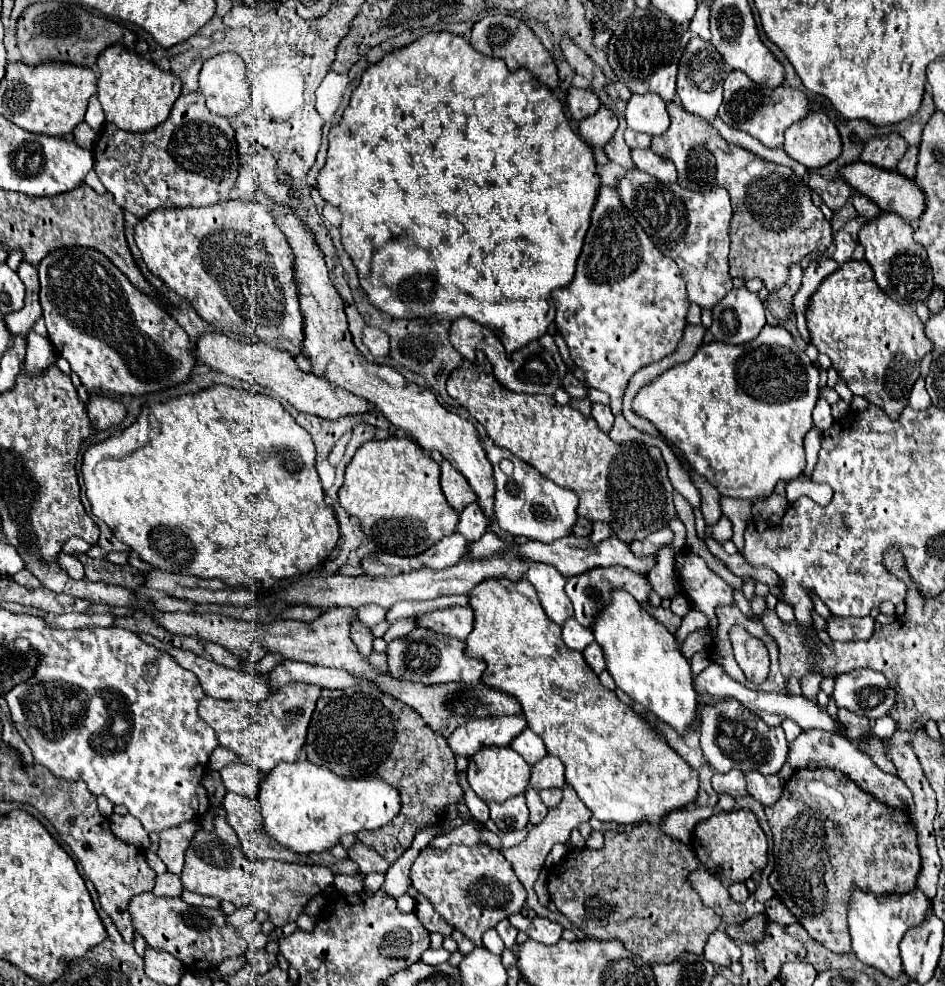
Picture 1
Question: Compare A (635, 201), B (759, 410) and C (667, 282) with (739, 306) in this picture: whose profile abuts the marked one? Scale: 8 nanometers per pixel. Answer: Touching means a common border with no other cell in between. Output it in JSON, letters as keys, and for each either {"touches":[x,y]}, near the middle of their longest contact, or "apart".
{"A":{"touches":[722,298]},"B":{"touches":[741,343]},"C":"apart"}

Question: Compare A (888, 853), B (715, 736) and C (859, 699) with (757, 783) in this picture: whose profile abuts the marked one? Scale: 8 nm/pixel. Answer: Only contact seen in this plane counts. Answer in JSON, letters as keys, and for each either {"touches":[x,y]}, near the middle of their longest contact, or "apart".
{"A":{"touches":[778,798]},"B":{"touches":[761,773]},"C":"apart"}

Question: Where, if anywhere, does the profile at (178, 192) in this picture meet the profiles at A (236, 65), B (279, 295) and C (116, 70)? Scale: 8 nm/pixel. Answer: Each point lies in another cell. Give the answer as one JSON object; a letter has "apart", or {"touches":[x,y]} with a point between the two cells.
{"A":{"touches":[209,109]},"B":{"touches":[183,207]},"C":{"touches":[149,129]}}

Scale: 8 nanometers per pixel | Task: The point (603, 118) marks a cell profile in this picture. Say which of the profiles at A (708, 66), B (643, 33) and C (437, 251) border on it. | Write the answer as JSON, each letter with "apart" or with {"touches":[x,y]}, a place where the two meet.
{"A":"apart","B":"apart","C":{"touches":[581,139]}}

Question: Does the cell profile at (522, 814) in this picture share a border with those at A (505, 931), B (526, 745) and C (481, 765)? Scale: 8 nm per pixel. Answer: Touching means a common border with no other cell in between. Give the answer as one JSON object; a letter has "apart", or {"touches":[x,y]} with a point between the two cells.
{"A":"apart","B":"apart","C":{"touches":[505,799]}}

